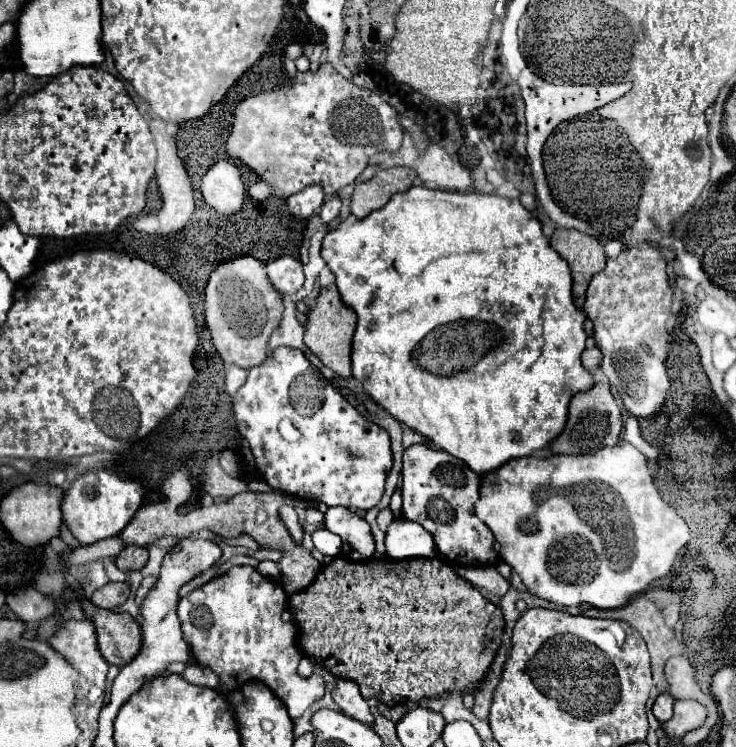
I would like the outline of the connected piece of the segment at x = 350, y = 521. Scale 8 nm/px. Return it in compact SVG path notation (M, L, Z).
M329 507L323 524L343 541L343 555L353 561L365 561L373 557L375 543L369 523L347 507Z

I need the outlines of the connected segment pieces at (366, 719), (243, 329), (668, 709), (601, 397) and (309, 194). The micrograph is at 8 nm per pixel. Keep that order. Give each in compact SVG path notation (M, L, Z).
M337 677L337 685L335 685L335 689L333 689L333 701L339 705L339 709L341 709L345 715L351 715L353 719L359 719L361 723L371 725L373 715L371 715L371 711L369 711L367 701L361 697L359 687L357 687L355 681Z
M237 257L221 263L205 287L205 319L213 345L225 363L251 369L267 359L267 341L283 319L283 301L269 285L265 265L255 257Z
M663 693L655 699L653 715L657 717L659 723L665 723L665 721L671 719L671 715L673 715L673 697L669 693Z
M595 383L589 391L577 393L571 399L569 405L569 421L561 437L557 437L555 443L551 443L553 453L565 453L565 455L575 455L575 453L591 453L601 447L615 445L619 441L619 433L623 427L623 417L621 409L617 407L615 397L611 395L609 383Z
M313 185L313 187L305 187L303 191L287 197L287 205L289 205L289 211L297 219L307 219L319 211L319 207L323 205L323 199L325 199L323 189L319 185Z

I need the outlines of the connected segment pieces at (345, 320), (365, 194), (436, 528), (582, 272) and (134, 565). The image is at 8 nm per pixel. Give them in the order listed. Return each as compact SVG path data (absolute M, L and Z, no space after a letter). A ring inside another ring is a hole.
M335 285L321 289L315 307L307 313L305 323L305 345L323 361L323 365L345 379L351 377L351 339L355 333L355 323L357 315L347 305L343 305Z
M407 167L379 171L373 179L355 187L351 197L351 213L371 213L381 209L391 199L391 195L413 187L415 177L417 173Z
M413 445L403 455L403 517L419 523L433 535L437 555L443 557L453 569L497 565L499 553L493 549L495 537L475 515L475 503L479 501L481 477L469 469L467 463L451 457L441 449L427 445Z
M557 229L551 237L551 247L569 263L573 273L573 297L581 307L589 281L605 267L607 257L603 243L577 229Z
M127 545L119 555L117 555L117 567L121 571L139 571L145 567L149 557L149 551L145 547L137 545Z

